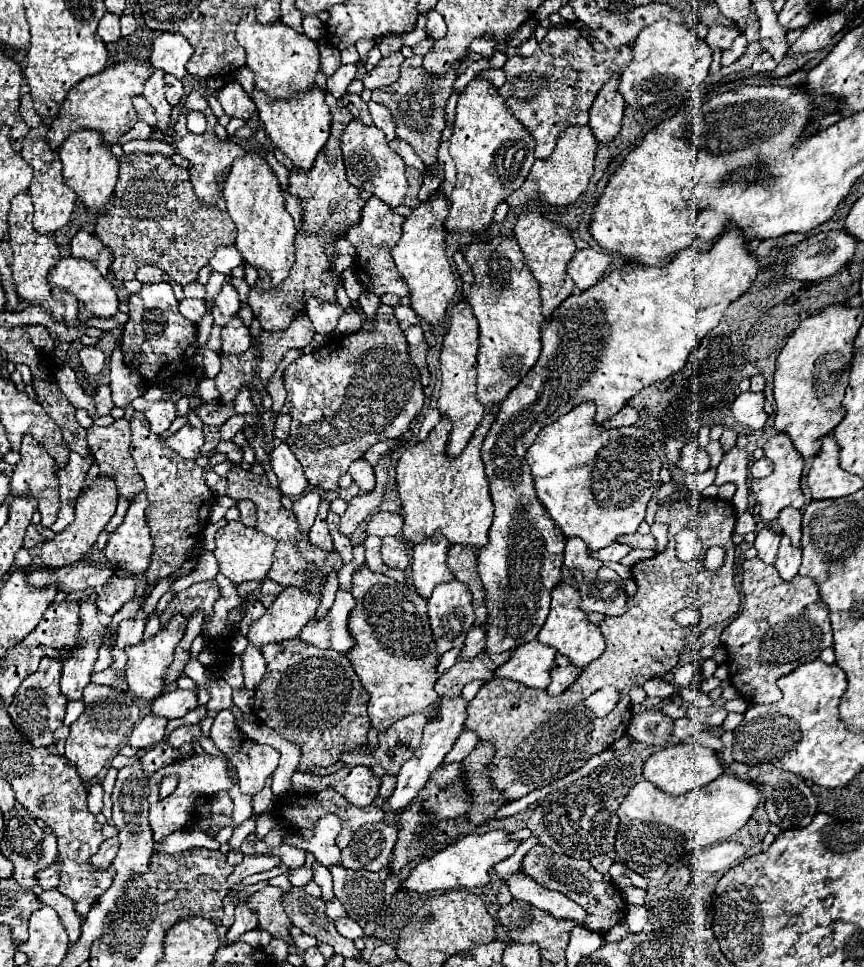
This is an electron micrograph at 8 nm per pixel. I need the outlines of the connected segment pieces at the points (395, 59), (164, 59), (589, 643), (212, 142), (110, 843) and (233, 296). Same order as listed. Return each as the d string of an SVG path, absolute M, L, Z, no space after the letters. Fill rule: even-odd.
M400 51L392 53L390 57L382 57L382 59L378 61L378 65L376 65L372 71L366 73L366 77L364 77L364 81L362 81L364 87L370 89L370 91L374 91L374 89L378 89L378 87L392 85L394 81L398 81L402 61L404 61L404 55L402 55Z
M158 33L152 45L150 61L156 69L162 69L164 73L172 73L180 81L186 75L186 63L192 57L194 49L188 41L184 41L178 33Z
M558 583L552 589L550 615L548 615L544 627L538 633L538 641L544 643L544 645L556 647L560 655L566 655L578 667L586 667L592 661L596 661L604 653L604 647L606 647L604 637L602 637L598 625L590 623L586 611L582 611L582 607L580 607L580 593L578 593L578 589L574 589L570 585L564 585L564 583Z
M192 91L192 93L188 95L186 103L184 103L182 115L180 115L180 119L178 119L178 123L176 123L176 129L174 129L174 139L176 139L176 143L172 143L172 145L180 151L180 155L190 161L190 181L192 181L192 185L194 185L194 191L196 191L198 199L204 201L204 203L212 203L212 205L214 205L216 199L220 197L220 191L222 191L222 185L224 185L222 179L224 179L224 175L228 173L228 169L232 167L232 161L234 161L236 157L240 157L240 155L246 153L246 151L244 151L240 145L236 145L234 141L232 141L232 143L222 143L222 141L218 141L216 135L214 135L214 125L216 125L216 123L218 123L218 119L214 117L212 109L208 107L208 101L206 101L198 91ZM190 111L202 111L202 113L206 115L208 127L206 127L206 131L204 131L202 135L194 135L194 133L188 131L188 127L186 127L186 117L188 117Z
M118 837L106 839L106 841L100 845L98 853L90 859L90 863L92 863L96 869L106 869L106 867L110 867L112 861L114 861L114 857L116 857L116 853L118 853L118 847L120 847Z
M230 277L224 281L224 287L220 291L220 295L216 297L216 307L212 311L214 315L214 323L224 327L232 315L238 313L238 307L240 307L240 299L238 299L238 293L236 289L230 285Z

